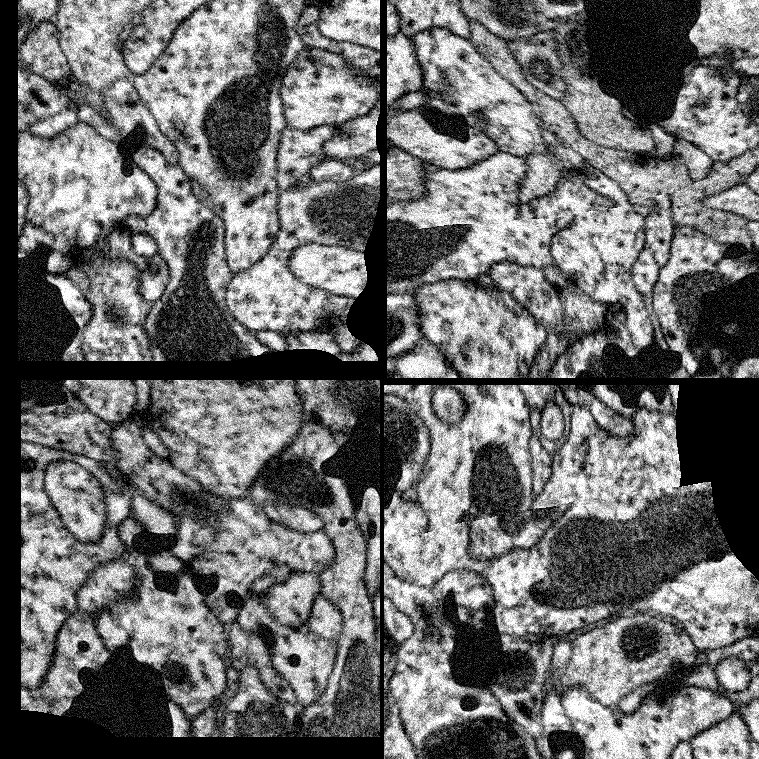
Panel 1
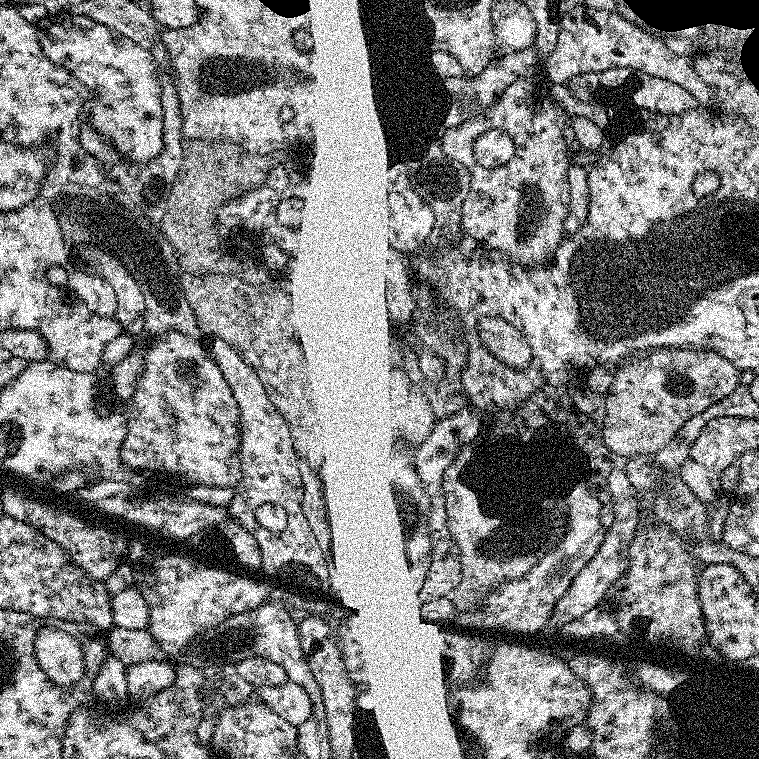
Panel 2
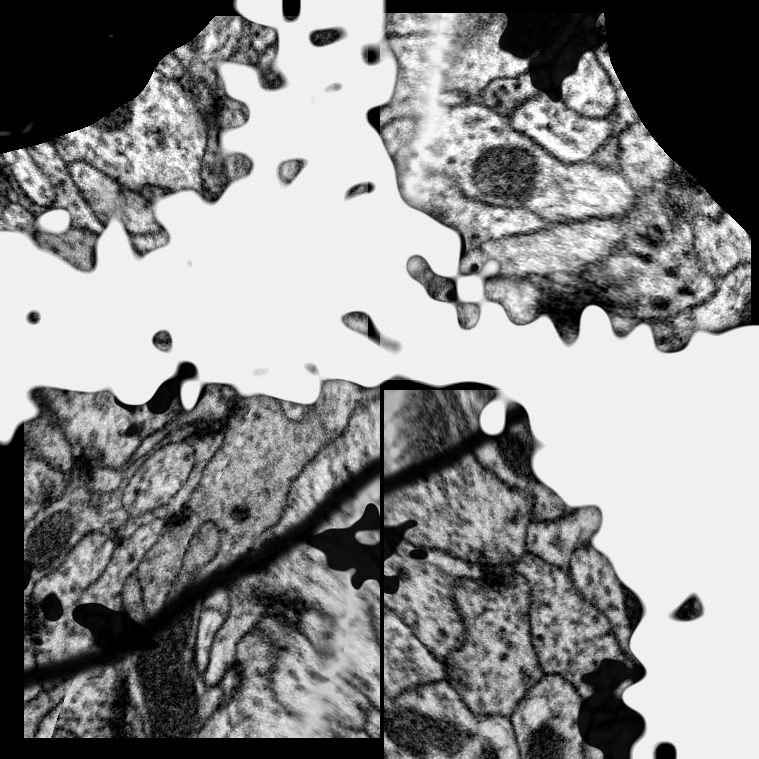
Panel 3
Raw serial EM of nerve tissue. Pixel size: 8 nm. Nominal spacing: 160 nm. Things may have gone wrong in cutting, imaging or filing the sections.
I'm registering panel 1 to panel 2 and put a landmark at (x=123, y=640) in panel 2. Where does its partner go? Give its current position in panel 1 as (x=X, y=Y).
(x=152, y=480)

